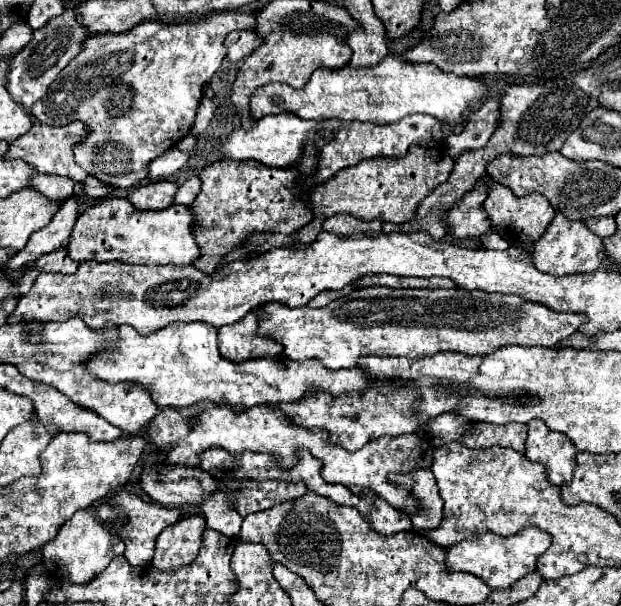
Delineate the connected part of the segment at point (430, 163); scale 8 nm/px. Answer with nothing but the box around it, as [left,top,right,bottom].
[226,146,454,260]

